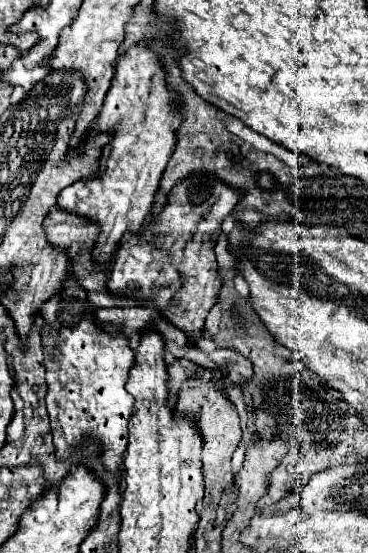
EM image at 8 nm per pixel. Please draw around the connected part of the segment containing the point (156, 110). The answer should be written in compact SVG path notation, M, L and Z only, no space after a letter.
M139 40L117 60L115 78L113 78L111 88L107 92L101 114L93 126L95 130L113 130L115 132L113 140L103 148L103 154L101 154L103 164L101 164L97 174L71 184L69 188L65 188L59 194L59 208L61 210L77 212L77 214L87 216L99 224L101 236L97 238L93 256L101 266L109 266L111 256L115 254L123 234L127 230L137 230L143 224L149 208L153 206L153 198L155 198L155 192L159 188L161 174L163 174L171 154L175 152L177 128L183 124L183 114L179 110L179 94L169 88L165 78L167 78L165 68L159 62L159 56L149 50L149 40Z

